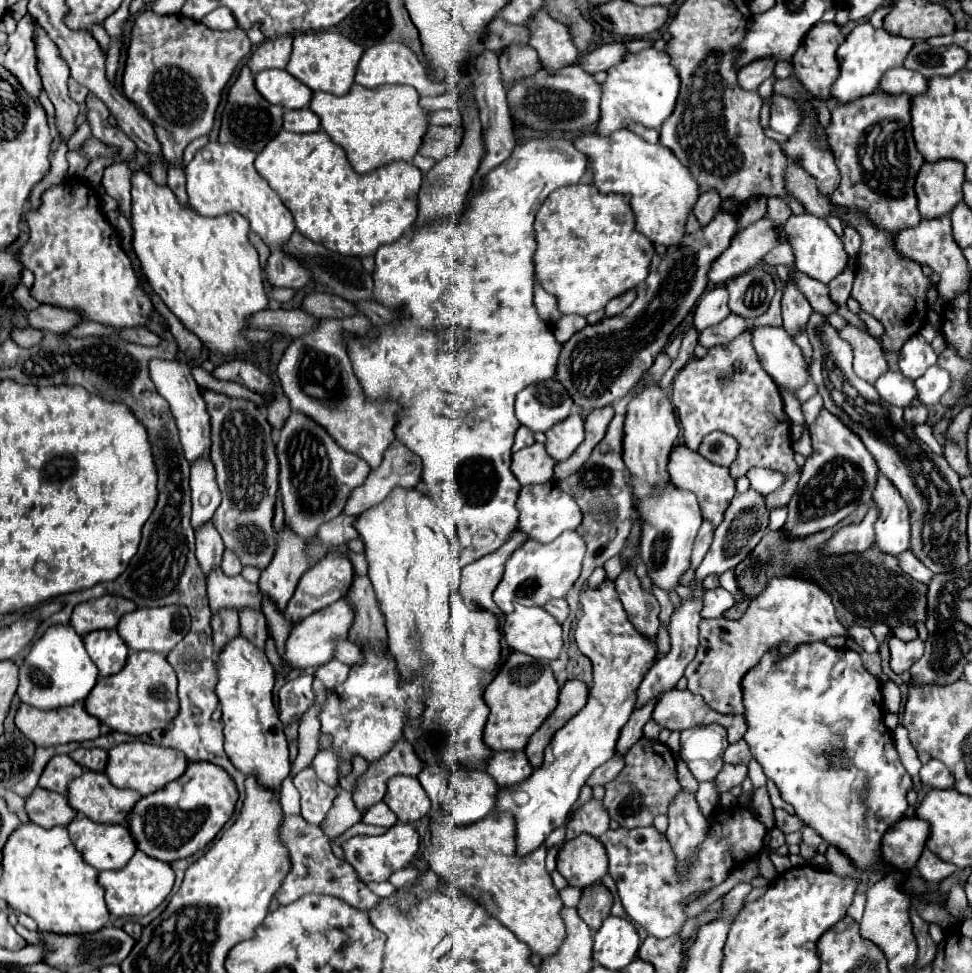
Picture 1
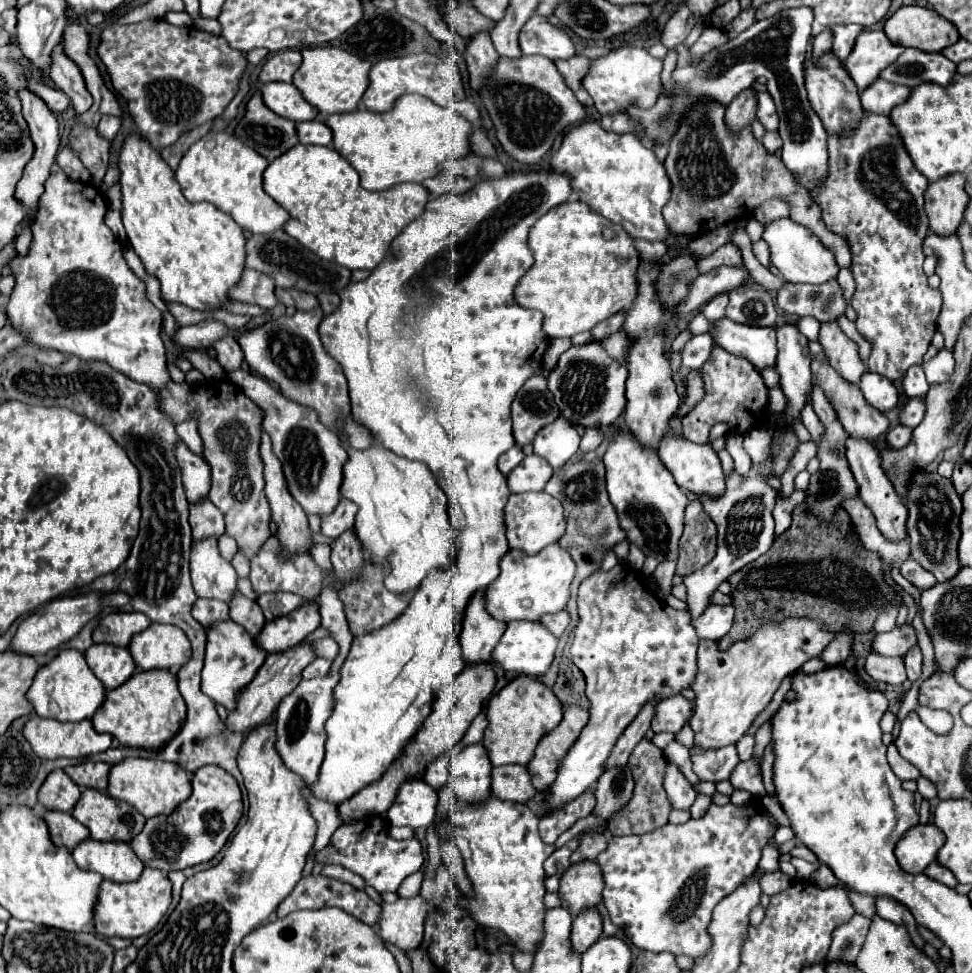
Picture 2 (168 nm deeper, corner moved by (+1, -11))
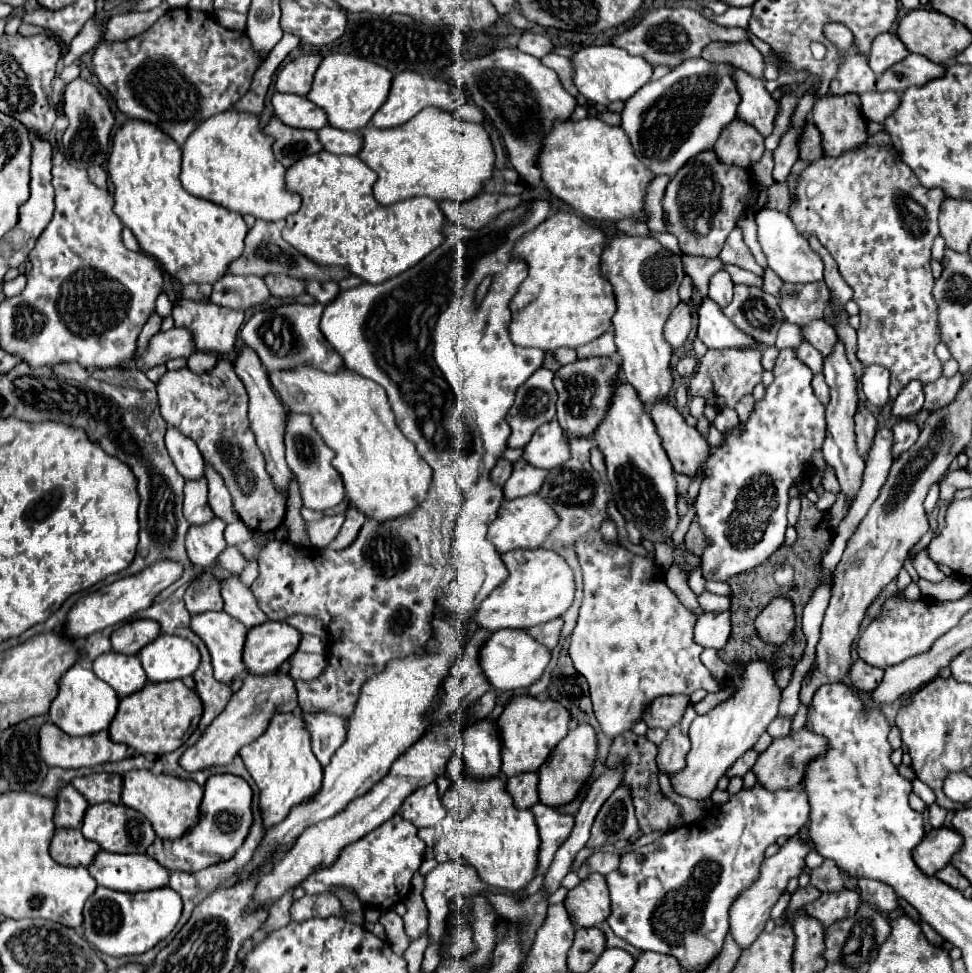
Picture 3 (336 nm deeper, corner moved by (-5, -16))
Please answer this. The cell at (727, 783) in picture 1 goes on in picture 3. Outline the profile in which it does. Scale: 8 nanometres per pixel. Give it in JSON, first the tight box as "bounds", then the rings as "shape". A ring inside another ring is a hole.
{"bounds":[753,730,827,790],"shape":[[[799,730],[797,734],[789,734],[787,738],[779,738],[779,740],[773,740],[773,744],[763,752],[759,754],[755,766],[753,766],[753,774],[757,776],[757,782],[765,788],[765,790],[779,790],[779,788],[795,788],[799,786],[801,778],[803,778],[803,768],[805,764],[823,754],[827,748],[825,744],[825,738],[819,736],[819,734],[813,734],[813,732],[807,732],[807,730]]]}

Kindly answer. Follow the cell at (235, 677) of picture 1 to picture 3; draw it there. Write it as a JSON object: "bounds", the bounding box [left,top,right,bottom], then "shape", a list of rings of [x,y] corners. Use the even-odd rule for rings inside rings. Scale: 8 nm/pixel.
{"bounds":[191,612,247,684],"shape":[[[203,612],[191,618],[191,630],[207,644],[209,654],[211,654],[211,664],[213,664],[213,676],[217,682],[231,684],[233,680],[237,680],[241,674],[247,672],[245,662],[243,662],[243,646],[247,638],[247,628],[239,620],[233,620],[227,612]]]}

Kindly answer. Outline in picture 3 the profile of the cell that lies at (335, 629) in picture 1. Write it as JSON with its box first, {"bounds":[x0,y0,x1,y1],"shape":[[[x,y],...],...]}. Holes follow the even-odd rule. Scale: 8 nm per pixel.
{"bounds":[181,672,299,772],"shape":[[[271,672],[263,676],[247,674],[243,678],[243,686],[231,696],[225,710],[211,722],[211,726],[201,734],[201,738],[191,748],[185,750],[185,754],[181,756],[181,766],[193,772],[217,764],[219,766],[231,764],[243,746],[251,744],[265,732],[267,724],[275,714],[293,712],[297,706],[299,706],[297,688],[291,674],[281,674],[281,672]]]}

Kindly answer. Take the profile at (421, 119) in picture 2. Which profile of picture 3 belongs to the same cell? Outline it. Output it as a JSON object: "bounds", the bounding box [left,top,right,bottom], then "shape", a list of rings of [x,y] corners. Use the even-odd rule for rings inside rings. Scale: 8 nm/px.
{"bounds":[357,108,495,206],"shape":[[[425,108],[417,116],[413,116],[413,120],[405,122],[403,126],[387,128],[387,130],[365,126],[363,130],[359,130],[359,134],[363,136],[363,144],[357,156],[365,164],[369,164],[369,168],[377,174],[377,182],[373,184],[373,194],[385,206],[399,202],[399,200],[413,198],[413,196],[429,196],[433,200],[451,198],[461,204],[473,198],[481,190],[483,182],[493,176],[495,152],[493,152],[489,134],[485,132],[483,125],[461,120],[445,110]]]}

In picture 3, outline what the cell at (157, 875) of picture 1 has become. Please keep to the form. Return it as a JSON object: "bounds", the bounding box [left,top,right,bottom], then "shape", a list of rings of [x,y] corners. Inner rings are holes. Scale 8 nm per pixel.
{"bounds":[85,886,181,956],"shape":[[[99,886],[85,904],[85,938],[99,952],[109,956],[141,954],[161,942],[181,918],[181,896],[173,888],[163,886],[147,892],[125,894]]]}

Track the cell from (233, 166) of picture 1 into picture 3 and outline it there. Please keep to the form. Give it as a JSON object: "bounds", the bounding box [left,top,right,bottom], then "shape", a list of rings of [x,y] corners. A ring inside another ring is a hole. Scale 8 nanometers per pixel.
{"bounds":[179,110,301,222],"shape":[[[235,110],[221,112],[205,120],[185,142],[179,176],[181,184],[189,194],[241,216],[251,214],[265,222],[285,220],[299,210],[301,198],[283,190],[285,168],[275,160],[271,144],[273,140],[259,128],[259,116]]]}

